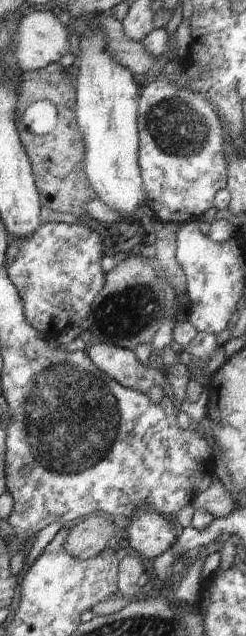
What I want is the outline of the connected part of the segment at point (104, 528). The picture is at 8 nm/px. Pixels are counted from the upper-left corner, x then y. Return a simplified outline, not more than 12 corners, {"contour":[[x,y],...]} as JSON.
{"contour":[[102,513],[80,520],[67,537],[78,559],[114,545],[114,523]]}

